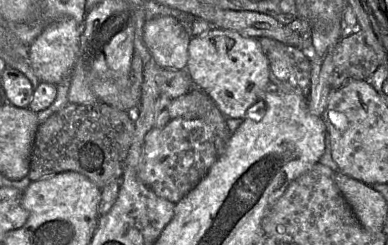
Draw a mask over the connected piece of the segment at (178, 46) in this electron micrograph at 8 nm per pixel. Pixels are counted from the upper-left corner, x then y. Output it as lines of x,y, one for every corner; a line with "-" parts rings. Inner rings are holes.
173,16
146,20
143,27
144,43
160,68
185,69
191,37
187,28

